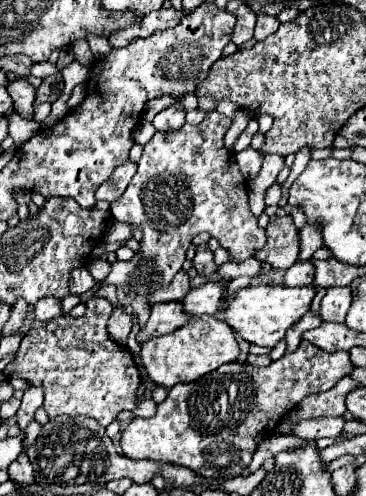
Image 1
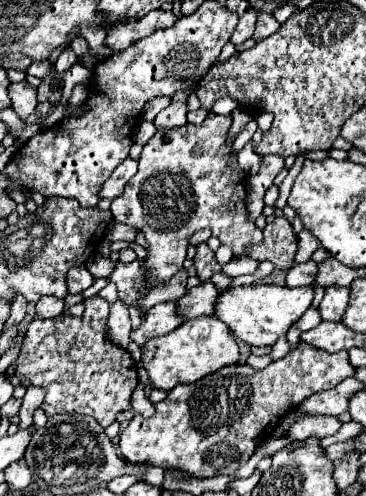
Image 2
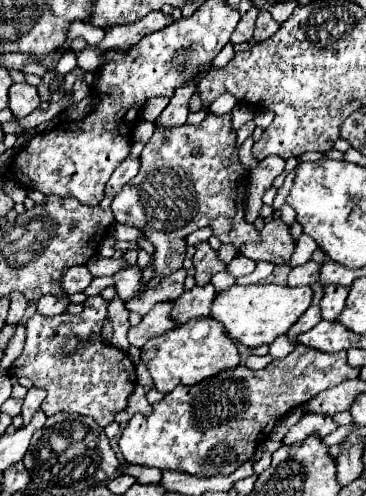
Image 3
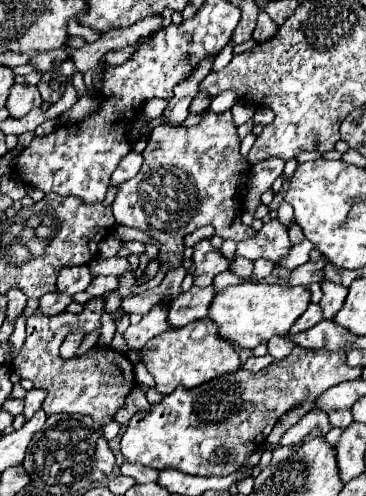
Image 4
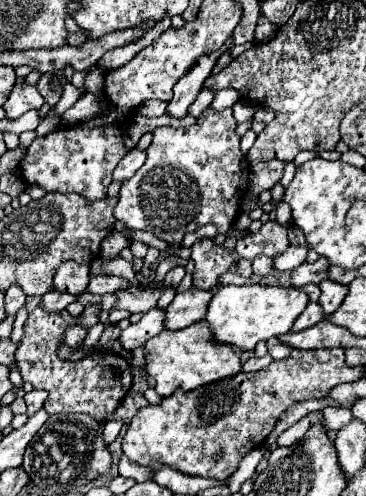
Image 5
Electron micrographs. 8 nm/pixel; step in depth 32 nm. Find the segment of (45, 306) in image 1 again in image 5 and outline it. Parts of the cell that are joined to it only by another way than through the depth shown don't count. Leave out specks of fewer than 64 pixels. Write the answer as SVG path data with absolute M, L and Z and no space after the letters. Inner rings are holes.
M50 290L42 296L42 304L48 312L62 312L68 304L72 304L76 300L74 294L68 292L58 292L58 290Z

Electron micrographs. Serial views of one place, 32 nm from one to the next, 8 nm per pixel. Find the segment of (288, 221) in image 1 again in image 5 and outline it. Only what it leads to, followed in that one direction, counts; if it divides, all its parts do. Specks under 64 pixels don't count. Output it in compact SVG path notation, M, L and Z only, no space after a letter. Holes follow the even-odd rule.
M266 222L258 232L248 232L244 234L238 244L236 244L236 252L242 258L252 260L258 254L266 254L266 256L276 256L276 252L284 252L284 248L288 248L288 228L274 222Z

